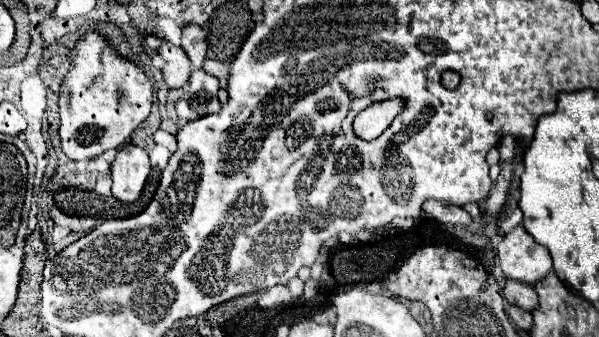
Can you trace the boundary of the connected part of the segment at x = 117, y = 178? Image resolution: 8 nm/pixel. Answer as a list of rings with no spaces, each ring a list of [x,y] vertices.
[[[124,144],[122,148],[118,148],[116,158],[110,166],[114,198],[118,198],[120,202],[138,200],[148,174],[150,174],[150,160],[140,146]]]

